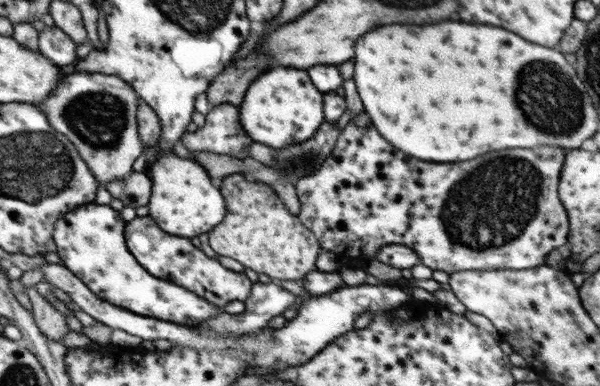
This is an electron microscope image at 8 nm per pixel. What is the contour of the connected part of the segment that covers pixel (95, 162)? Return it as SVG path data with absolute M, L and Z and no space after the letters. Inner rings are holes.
M75 70L59 81L49 102L40 110L47 114L49 124L76 146L99 186L105 187L109 181L133 172L133 163L143 154L137 124L139 98L135 89L118 75Z

